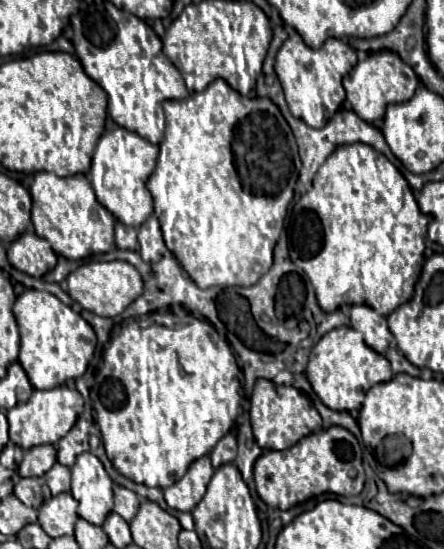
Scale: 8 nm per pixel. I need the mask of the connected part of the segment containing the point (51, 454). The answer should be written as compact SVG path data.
M53 444L33 446L25 452L23 462L19 464L21 476L43 476L57 462L57 450Z

